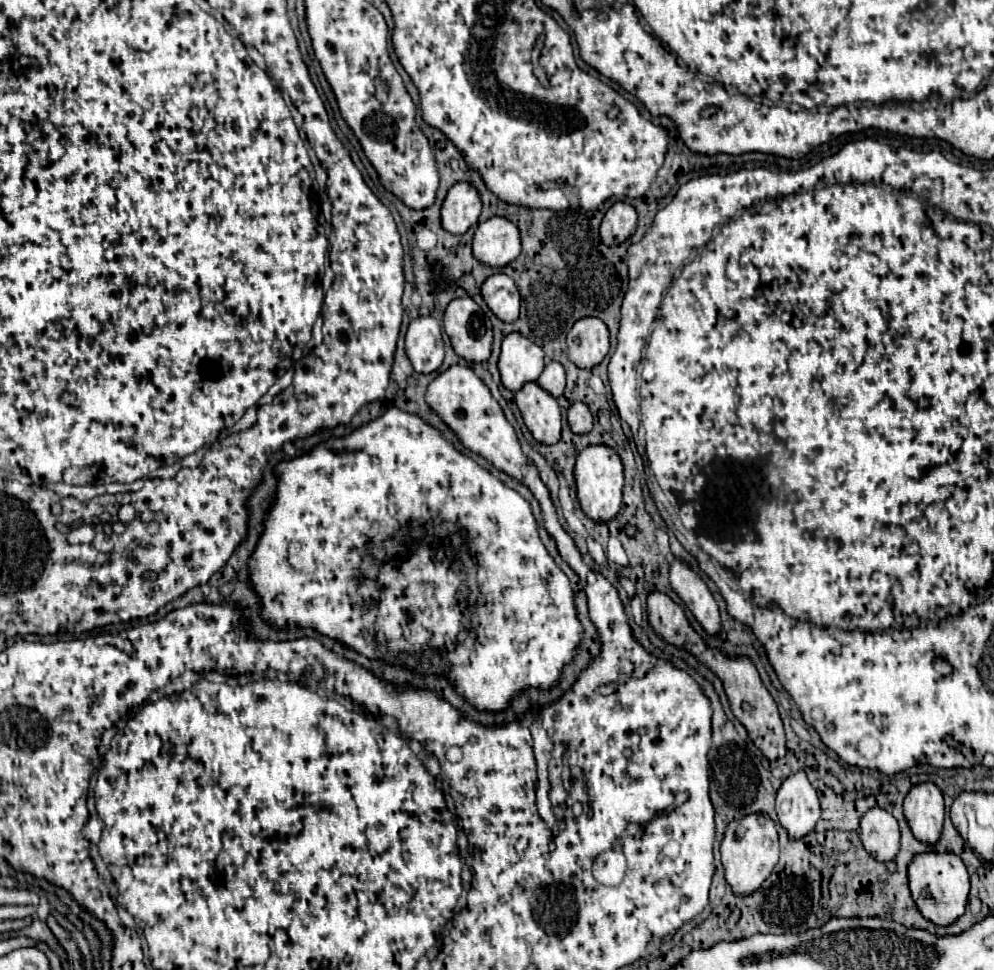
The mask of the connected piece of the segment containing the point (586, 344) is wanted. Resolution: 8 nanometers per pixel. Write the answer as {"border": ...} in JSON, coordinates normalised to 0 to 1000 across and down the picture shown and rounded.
{"border":[[[601,327],[582,329],[570,345],[572,370],[585,378],[595,380],[613,364],[613,339]]]}

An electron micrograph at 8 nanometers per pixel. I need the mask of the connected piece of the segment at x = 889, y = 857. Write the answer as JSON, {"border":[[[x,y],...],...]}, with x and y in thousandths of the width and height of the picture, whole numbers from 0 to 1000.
{"border":[[[874,834],[866,844],[866,867],[882,888],[898,888],[904,879],[904,851],[890,834]]]}

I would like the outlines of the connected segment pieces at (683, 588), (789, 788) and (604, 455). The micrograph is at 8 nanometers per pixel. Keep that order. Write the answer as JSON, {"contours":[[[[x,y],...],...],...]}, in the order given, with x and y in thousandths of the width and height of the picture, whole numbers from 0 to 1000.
{"contours":[[[[679,576],[675,582],[673,601],[677,609],[685,615],[685,620],[693,626],[693,630],[699,634],[709,653],[723,655],[725,651],[723,626],[711,603],[705,599],[705,595],[699,589],[695,589],[685,576]]],[[[808,795],[794,799],[782,815],[782,844],[796,865],[806,865],[820,855],[826,834],[822,815]]],[[[593,459],[593,461],[589,461],[580,469],[578,500],[580,500],[580,514],[585,519],[587,529],[599,539],[615,537],[625,525],[625,504],[627,504],[627,479],[625,479],[625,473],[611,459]]]]}

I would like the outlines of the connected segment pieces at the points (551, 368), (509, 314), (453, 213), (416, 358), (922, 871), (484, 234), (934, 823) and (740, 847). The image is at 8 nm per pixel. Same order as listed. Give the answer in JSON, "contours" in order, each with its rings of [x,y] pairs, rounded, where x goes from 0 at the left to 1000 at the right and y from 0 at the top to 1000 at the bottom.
{"contours":[[[[554,372],[554,374],[546,380],[546,385],[544,385],[544,389],[540,391],[540,395],[542,395],[542,399],[546,399],[546,401],[548,401],[550,405],[554,405],[556,409],[564,409],[566,403],[568,403],[568,380],[564,378],[564,374]]],[[[508,281],[494,284],[484,296],[486,310],[504,331],[520,331],[522,327],[522,298],[518,290]]],[[[458,189],[444,211],[444,234],[454,242],[466,242],[480,230],[484,220],[484,205],[476,191]]],[[[420,327],[411,333],[407,362],[420,385],[436,385],[446,374],[444,337],[436,327]]],[[[927,879],[914,892],[914,916],[929,945],[945,956],[953,956],[971,941],[975,902],[969,888],[959,879]]],[[[494,224],[488,230],[482,230],[482,236],[476,244],[476,265],[496,277],[512,273],[524,261],[522,236],[506,226]]],[[[939,807],[921,809],[910,822],[908,840],[923,867],[941,871],[947,863],[951,842],[949,820],[943,813],[943,809]]],[[[752,840],[743,846],[735,846],[725,869],[725,890],[729,896],[729,906],[739,923],[756,923],[766,914],[766,910],[776,902],[784,886],[784,861],[780,848],[774,840]]]]}

